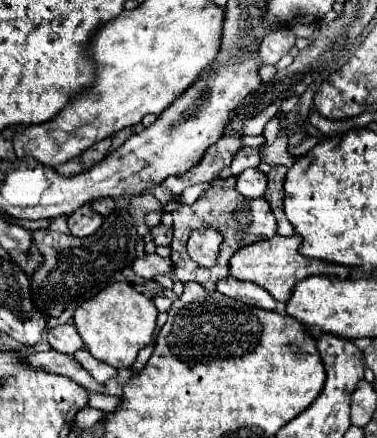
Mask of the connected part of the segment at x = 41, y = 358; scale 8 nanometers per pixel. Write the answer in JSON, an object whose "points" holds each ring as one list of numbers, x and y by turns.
{"points":[[58,351,30,353,28,355,28,363,36,365,36,367,42,367,44,371,50,371,50,373,66,375,72,381,76,381,78,385,82,385,84,389,92,389,92,391,104,393,104,385,98,383,96,379,92,379,92,375,74,359,74,355,66,355,66,353,58,353]]}

